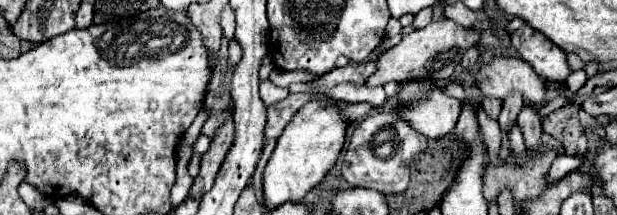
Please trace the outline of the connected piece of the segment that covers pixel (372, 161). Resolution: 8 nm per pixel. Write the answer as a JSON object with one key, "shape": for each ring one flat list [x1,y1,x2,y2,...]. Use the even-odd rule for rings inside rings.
{"shape":[[371,113,363,119,363,123,357,125,349,141,341,163,341,175,353,187,375,189,385,195,403,193,403,189,407,189,409,185,409,161,415,157,415,153,421,153,421,149,427,149,427,139,421,133,415,133,415,129,411,129,405,121,399,121,395,113],[371,131,391,131,393,135,389,133,389,139,375,147,373,139,377,135],[381,155,385,155,387,159,383,159]]}

